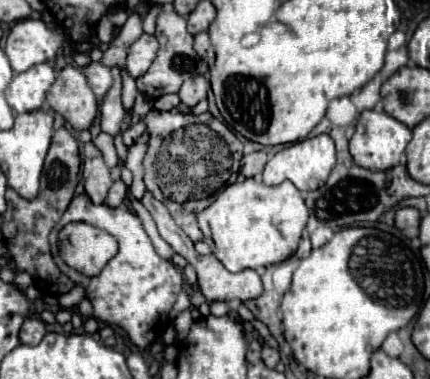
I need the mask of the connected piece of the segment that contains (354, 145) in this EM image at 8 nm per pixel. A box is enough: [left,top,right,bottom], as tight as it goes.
[350,110,412,170]

